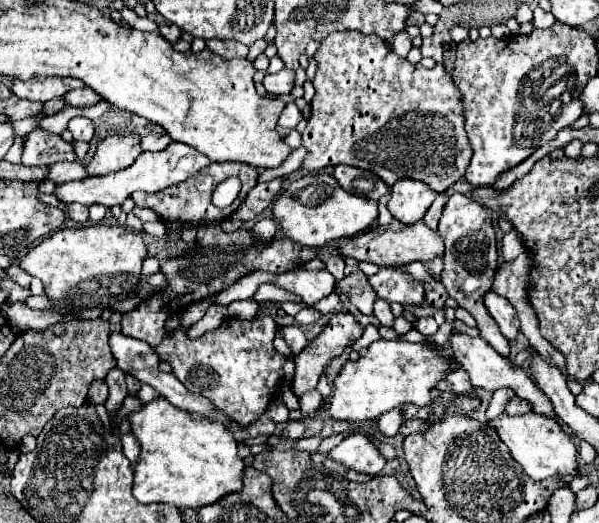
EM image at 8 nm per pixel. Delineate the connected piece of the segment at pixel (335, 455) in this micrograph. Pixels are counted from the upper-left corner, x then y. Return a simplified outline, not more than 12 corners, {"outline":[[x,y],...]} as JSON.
{"outline":[[351,434],[329,458],[345,468],[379,474],[385,458],[363,434]]}

